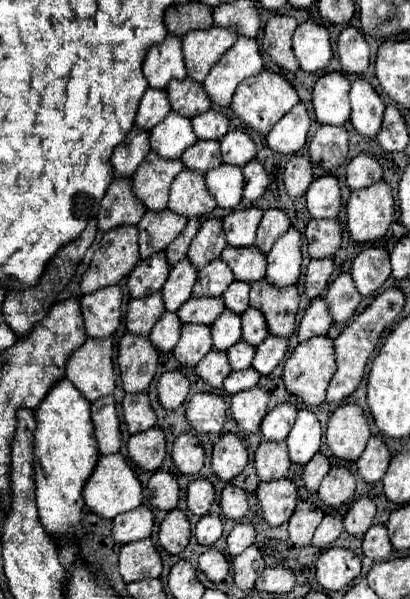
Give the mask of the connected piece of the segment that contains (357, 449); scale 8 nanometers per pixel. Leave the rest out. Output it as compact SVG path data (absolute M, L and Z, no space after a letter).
M345 404L331 414L325 436L327 446L335 458L355 462L365 450L371 432L367 418L363 416L363 410L355 404Z

